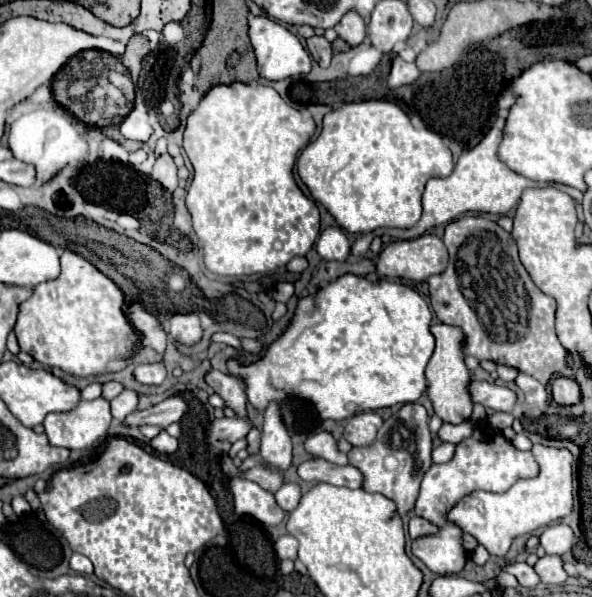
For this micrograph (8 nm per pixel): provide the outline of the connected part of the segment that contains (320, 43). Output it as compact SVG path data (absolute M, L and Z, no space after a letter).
M312 35L310 39L306 39L306 45L308 45L310 55L318 61L320 67L328 67L330 65L332 43L324 35Z

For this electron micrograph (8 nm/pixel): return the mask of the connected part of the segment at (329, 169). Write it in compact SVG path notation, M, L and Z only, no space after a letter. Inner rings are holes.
M360 101L360 103L344 103L340 109L332 109L330 113L324 115L324 123L322 123L322 133L318 135L316 141L312 141L298 157L296 165L298 165L298 175L300 179L306 183L306 187L310 189L312 197L316 201L320 201L332 215L334 219L338 221L338 225L348 231L348 233L370 233L378 227L400 227L400 229L408 229L412 227L418 219L420 219L420 197L422 197L422 191L424 191L424 185L430 177L446 177L452 173L454 169L454 161L452 161L452 153L450 149L442 143L441 135L428 129L424 121L418 115L413 115L413 122L411 121L407 112L404 112L396 103L390 103L390 101Z

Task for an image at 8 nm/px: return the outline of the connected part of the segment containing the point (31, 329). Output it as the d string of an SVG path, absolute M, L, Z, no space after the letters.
M72 251L60 255L60 267L57 279L36 285L32 297L20 303L14 325L20 349L42 365L60 367L78 377L124 369L138 347L138 333L124 315L122 291Z

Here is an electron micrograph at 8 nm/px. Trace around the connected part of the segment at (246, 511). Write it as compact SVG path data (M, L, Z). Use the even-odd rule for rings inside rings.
M232 479L230 491L234 495L234 509L238 515L250 515L264 527L278 525L284 519L284 511L276 505L274 495L264 491L258 483Z

